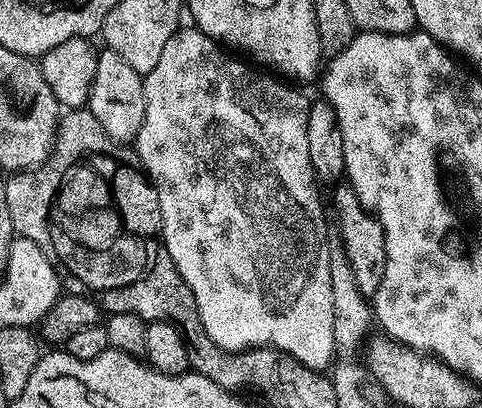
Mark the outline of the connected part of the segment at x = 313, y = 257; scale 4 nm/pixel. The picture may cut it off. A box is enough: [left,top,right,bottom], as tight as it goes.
[134,26,336,369]

